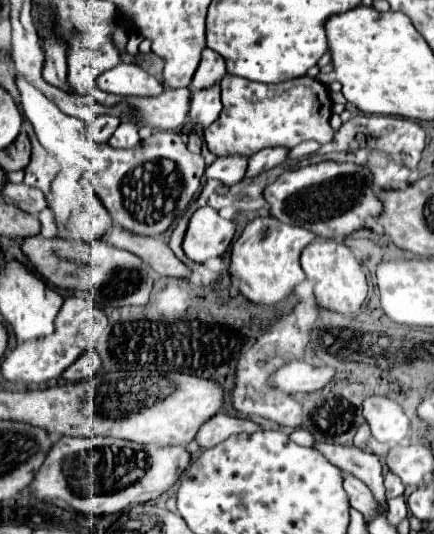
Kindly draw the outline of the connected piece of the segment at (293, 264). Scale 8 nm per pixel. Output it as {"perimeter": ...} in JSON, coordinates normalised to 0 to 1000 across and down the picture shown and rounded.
{"perimeter":[[[594,406],[562,425],[553,448],[535,459],[535,489],[530,489],[530,515],[548,519],[553,534],[548,545],[585,564],[608,571],[631,571],[650,564],[677,534],[700,526],[700,507],[691,500],[691,474],[705,459],[724,451],[724,436],[654,421],[631,414],[631,406]]]}

